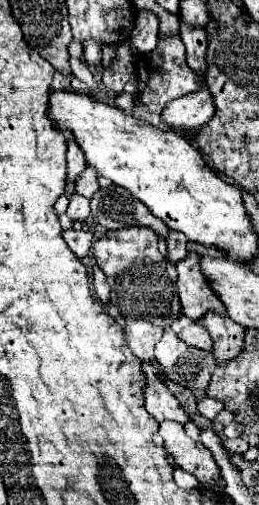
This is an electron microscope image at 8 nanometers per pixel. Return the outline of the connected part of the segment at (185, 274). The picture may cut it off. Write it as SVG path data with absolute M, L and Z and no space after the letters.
M188 254L182 262L178 262L178 290L180 290L180 304L182 314L200 320L208 312L222 314L222 302L218 302L218 296L206 286L206 278L202 278L202 272L198 270L198 254Z

